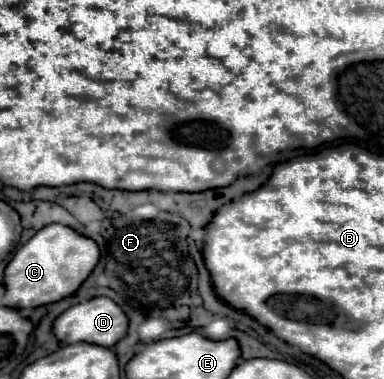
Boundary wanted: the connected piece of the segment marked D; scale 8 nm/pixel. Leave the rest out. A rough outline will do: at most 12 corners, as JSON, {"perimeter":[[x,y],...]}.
{"perimeter":[[108,297],[66,309],[54,323],[62,345],[114,347],[126,313]]}

